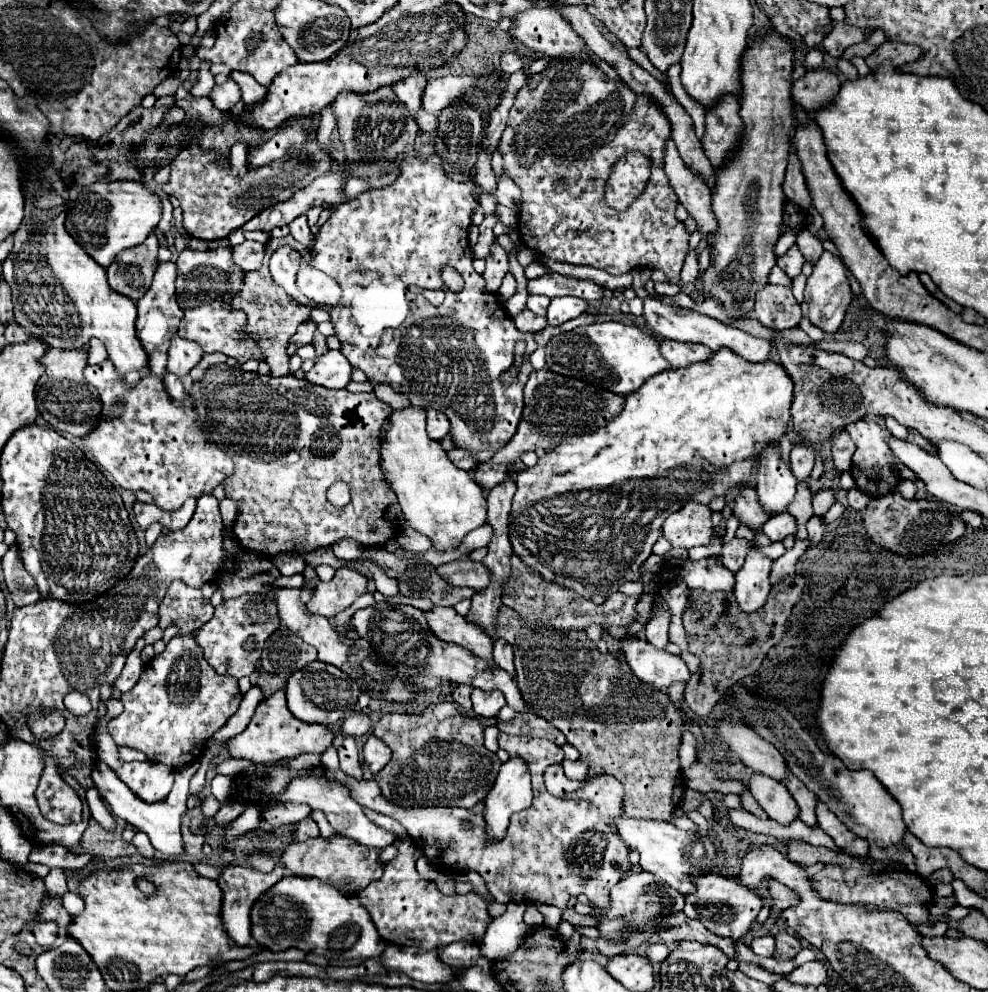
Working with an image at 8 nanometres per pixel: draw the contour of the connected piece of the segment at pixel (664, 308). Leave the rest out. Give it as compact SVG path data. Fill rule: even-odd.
M655 297L643 299L643 319L645 319L647 329L651 329L659 337L675 339L675 341L703 343L711 351L717 351L719 347L729 347L729 349L733 349L735 353L743 355L749 361L765 361L769 357L769 351L771 351L771 343L767 339L757 339L757 337L753 337L753 335L749 335L741 329L735 329L735 327L729 327L729 325L717 321L713 317L701 315L701 313L697 313L693 309L687 309L687 307L681 307L677 303L659 301Z

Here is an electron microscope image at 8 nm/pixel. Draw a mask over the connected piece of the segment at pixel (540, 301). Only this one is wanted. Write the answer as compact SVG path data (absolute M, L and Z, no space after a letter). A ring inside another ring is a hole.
M529 295L527 299L527 309L531 309L535 315L545 315L547 307L549 307L549 297L545 295Z

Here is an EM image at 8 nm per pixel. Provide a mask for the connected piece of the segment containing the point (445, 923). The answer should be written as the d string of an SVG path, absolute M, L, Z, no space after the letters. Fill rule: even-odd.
M397 839L393 847L397 849L397 857L385 865L383 877L359 893L359 903L369 911L381 939L393 945L415 945L421 949L443 949L455 941L481 941L487 925L493 921L485 901L475 893L443 895L433 881L419 877L415 869L417 847L411 839Z

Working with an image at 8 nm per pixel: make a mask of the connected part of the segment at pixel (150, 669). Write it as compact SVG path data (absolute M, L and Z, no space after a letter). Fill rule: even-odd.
M193 635L173 637L165 651L151 659L137 685L121 695L121 701L125 705L123 713L109 721L109 735L119 747L133 747L147 755L149 761L165 763L167 767L173 767L175 771L181 771L181 767L187 767L199 759L199 755L205 749L205 741L221 727L225 721L237 711L241 703L241 693L237 687L237 679L233 677L221 677L209 667L209 663L203 659L201 647L195 643Z

